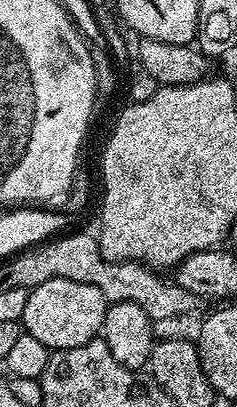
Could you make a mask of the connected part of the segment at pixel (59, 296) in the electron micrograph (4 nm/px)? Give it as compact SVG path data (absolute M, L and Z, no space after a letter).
M51 278L51 282L43 282L43 286L29 289L27 307L23 309L20 323L24 331L31 334L31 338L43 342L43 346L47 346L50 350L62 352L98 339L106 307L107 301L103 298L103 294L99 294L99 290L95 290L95 286L87 286L87 282L71 282L71 278Z

